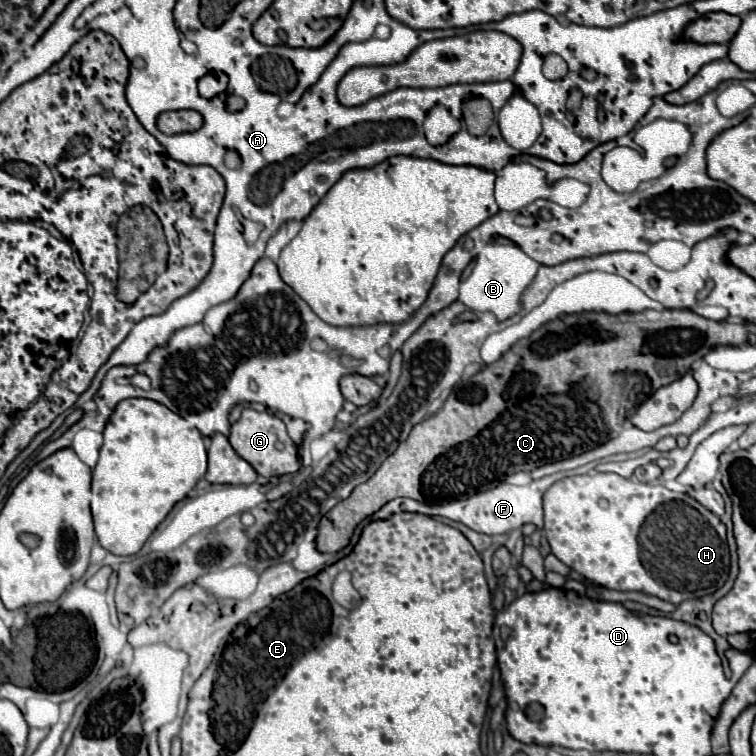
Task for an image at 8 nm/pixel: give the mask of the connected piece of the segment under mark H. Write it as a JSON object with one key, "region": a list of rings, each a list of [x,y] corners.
{"region":[[[587,474],[587,476],[569,476],[565,480],[555,482],[547,492],[545,492],[545,500],[543,500],[543,508],[545,508],[545,536],[547,542],[551,546],[551,552],[565,562],[569,568],[573,568],[575,572],[579,572],[581,576],[585,576],[587,580],[603,586],[603,588],[611,588],[611,590],[637,590],[637,592],[645,592],[645,594],[653,594],[665,602],[671,604],[679,604],[683,600],[693,600],[693,598],[703,598],[707,594],[713,594],[715,590],[719,590],[729,574],[729,548],[727,548],[727,528],[725,524],[719,520],[719,516],[715,516],[713,512],[709,512],[705,506],[701,506],[695,498],[691,498],[689,494],[681,494],[681,492],[673,492],[661,484],[643,484],[643,482],[633,482],[627,478],[621,478],[619,474]]]}

